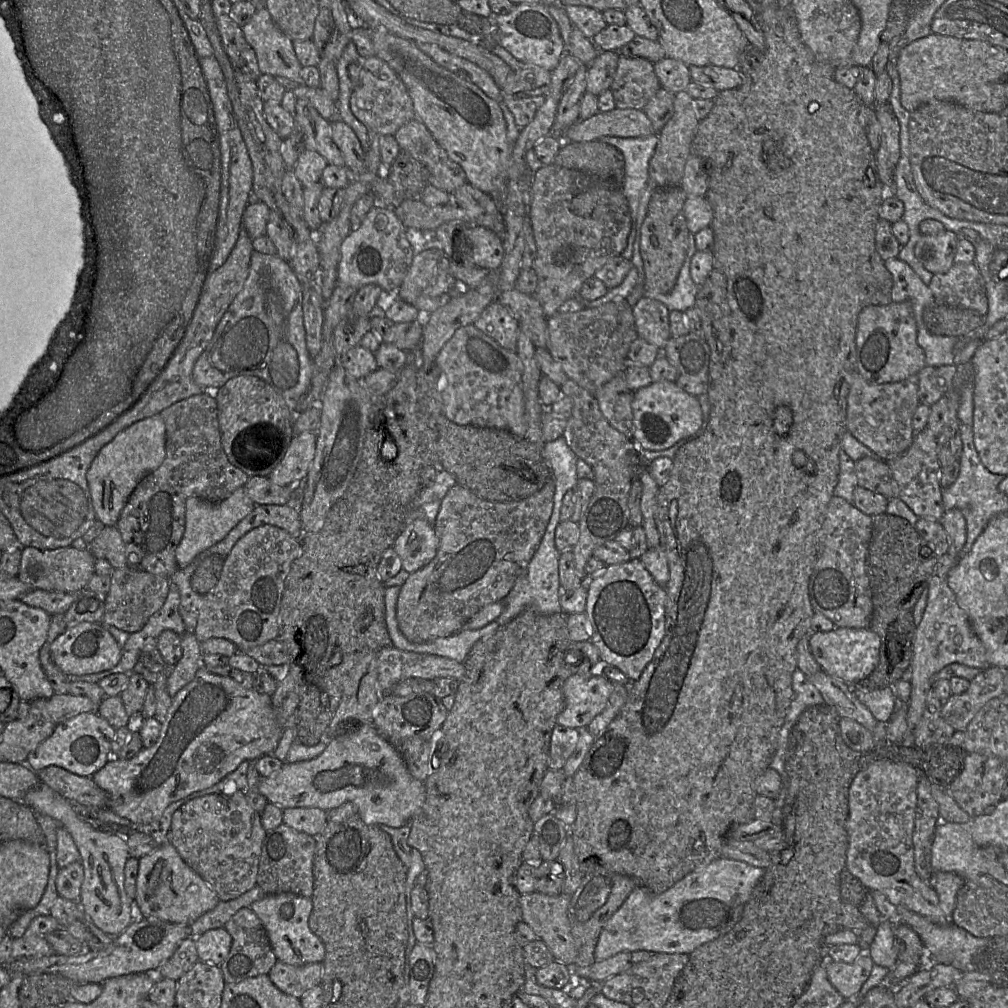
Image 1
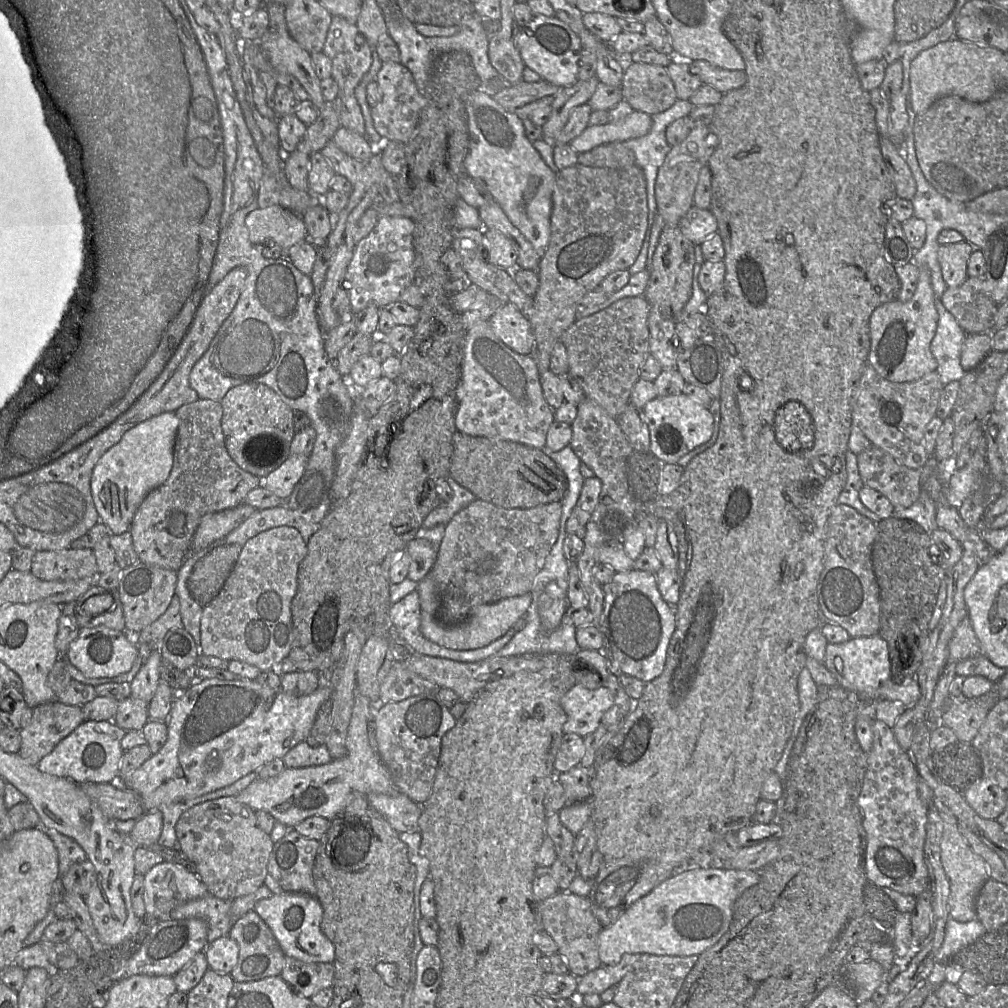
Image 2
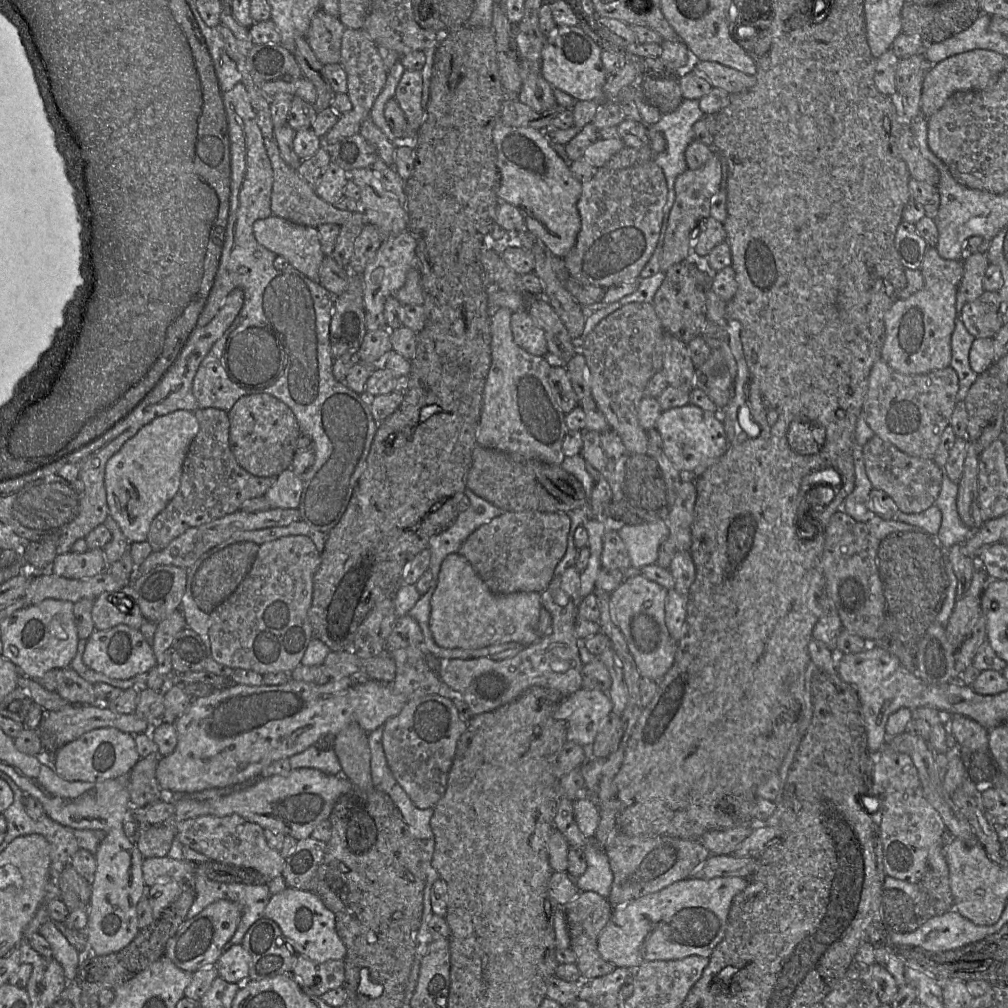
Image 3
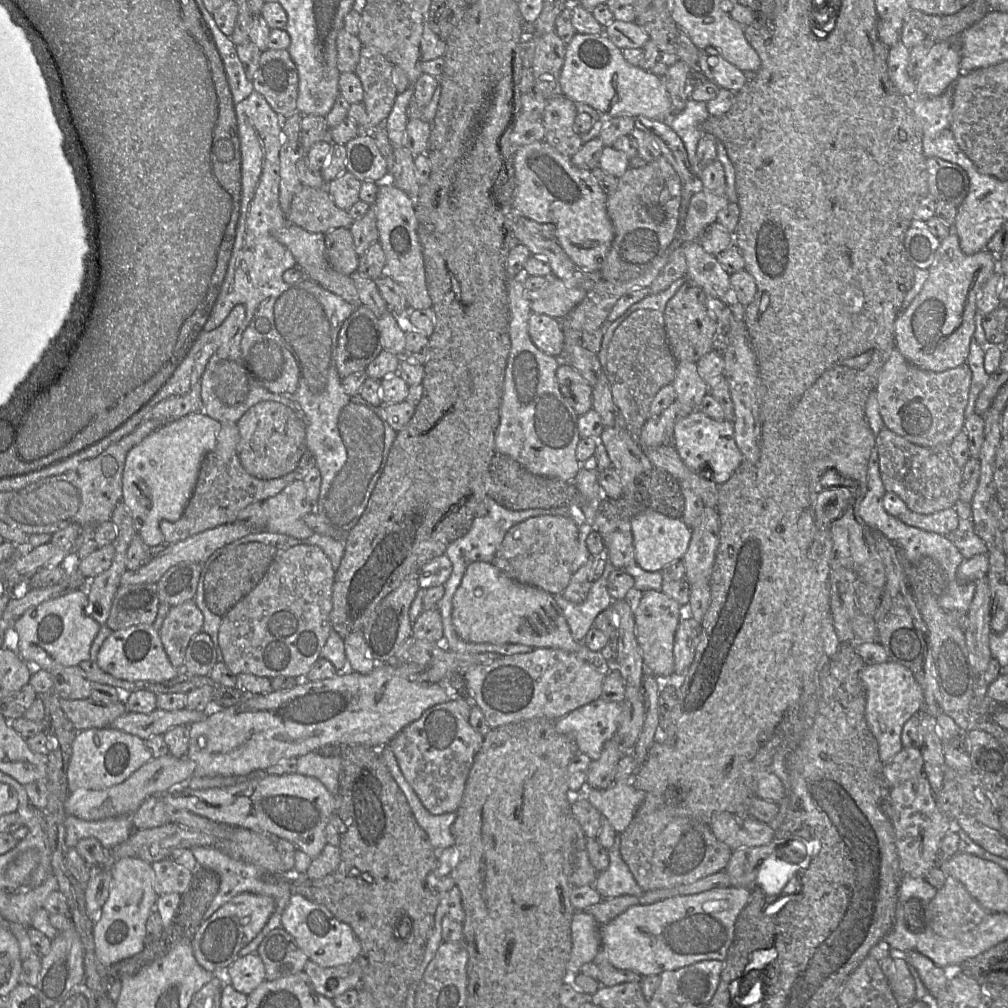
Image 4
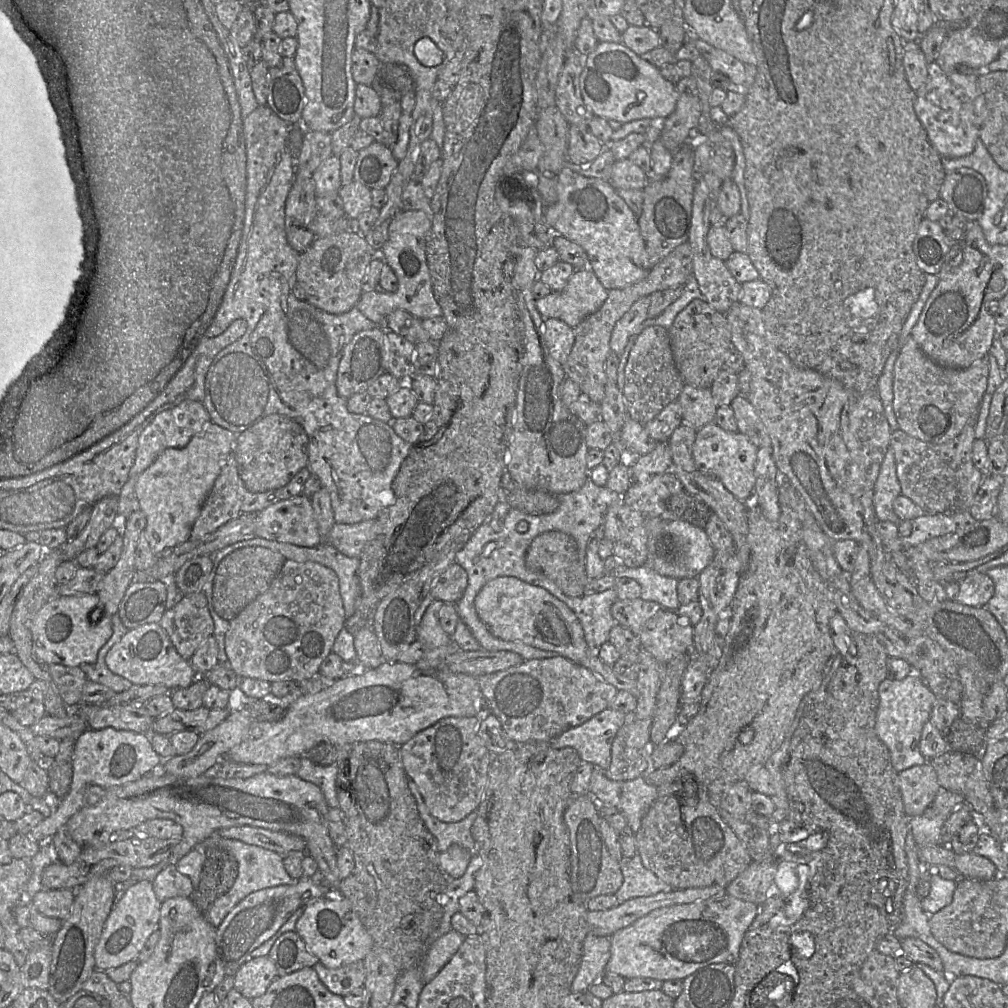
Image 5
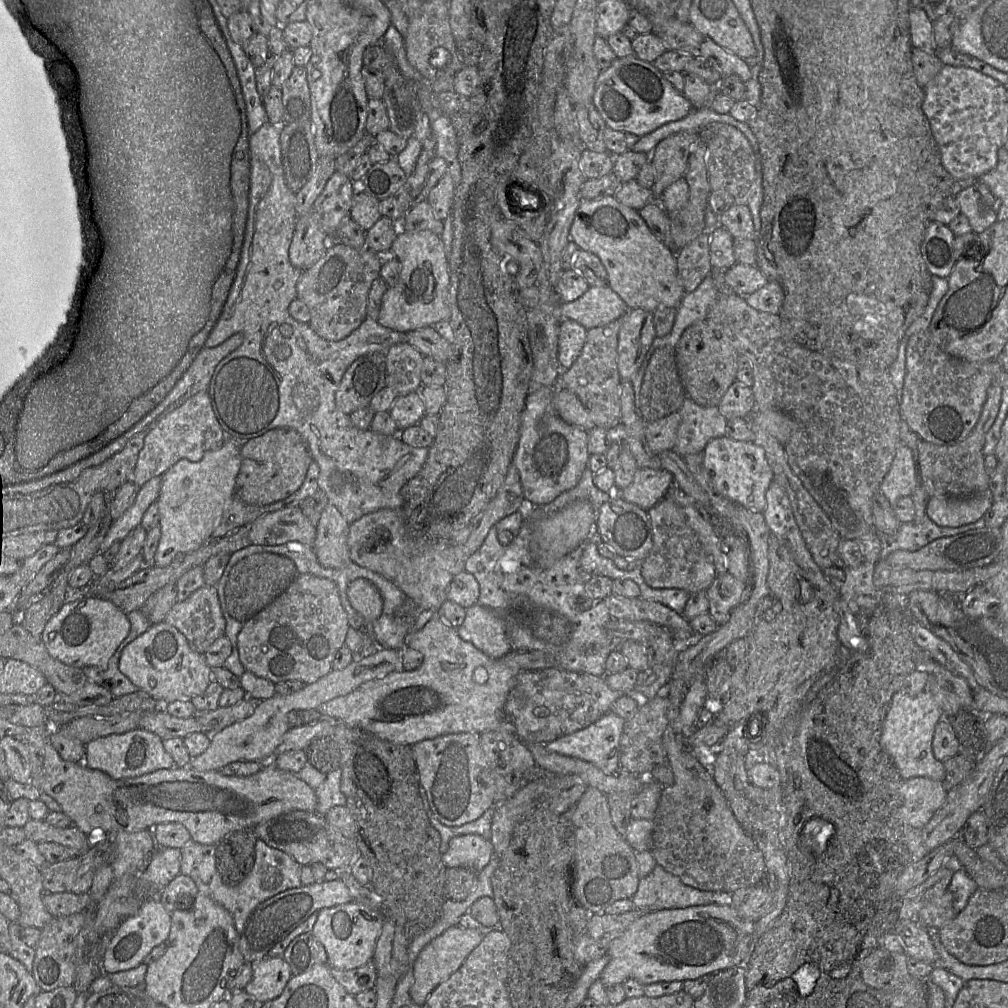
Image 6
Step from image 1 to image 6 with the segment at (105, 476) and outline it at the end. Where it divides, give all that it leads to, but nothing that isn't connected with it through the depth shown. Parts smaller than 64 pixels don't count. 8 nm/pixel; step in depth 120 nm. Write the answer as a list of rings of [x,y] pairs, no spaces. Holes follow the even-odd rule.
[[[227,439],[216,449],[207,451],[201,460],[180,460],[161,476],[161,489],[156,500],[161,536],[154,557],[155,566],[169,566],[177,558],[195,551],[212,539],[215,527],[236,496],[236,479],[241,466],[240,444]]]

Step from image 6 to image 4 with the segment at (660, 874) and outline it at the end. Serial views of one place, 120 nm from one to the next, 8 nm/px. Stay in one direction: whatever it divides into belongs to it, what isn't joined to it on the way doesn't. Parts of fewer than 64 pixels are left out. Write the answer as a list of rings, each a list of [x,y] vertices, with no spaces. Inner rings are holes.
[[[616,842],[615,847],[607,848],[606,851],[609,856],[609,866],[598,874],[592,887],[602,898],[642,895],[644,891],[637,884],[620,855],[619,842]]]

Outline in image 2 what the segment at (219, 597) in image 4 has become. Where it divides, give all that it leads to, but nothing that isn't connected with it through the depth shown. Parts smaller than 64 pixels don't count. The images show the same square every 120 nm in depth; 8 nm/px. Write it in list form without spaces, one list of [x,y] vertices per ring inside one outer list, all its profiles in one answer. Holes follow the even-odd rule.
[[[233,544],[210,549],[208,551],[211,552],[193,566],[188,579],[188,591],[202,608],[221,592],[236,565],[242,547],[241,544]]]

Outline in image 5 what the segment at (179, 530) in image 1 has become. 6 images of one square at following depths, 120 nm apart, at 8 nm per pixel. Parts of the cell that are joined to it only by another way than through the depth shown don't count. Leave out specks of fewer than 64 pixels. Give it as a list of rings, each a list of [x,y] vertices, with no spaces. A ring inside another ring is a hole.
[[[232,453],[223,466],[211,492],[202,506],[201,513],[192,527],[190,540],[200,540],[243,514],[258,513],[281,500],[290,499],[302,494],[305,483],[311,474],[312,473],[308,468],[304,468],[281,488],[260,493],[250,492],[245,487],[244,482],[238,473],[237,462]]]

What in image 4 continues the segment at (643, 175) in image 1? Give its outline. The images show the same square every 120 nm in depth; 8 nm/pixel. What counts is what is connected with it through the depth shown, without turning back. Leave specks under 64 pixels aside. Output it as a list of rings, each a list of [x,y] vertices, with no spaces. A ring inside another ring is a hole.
[[[688,99],[682,111],[674,112],[667,121],[664,121],[682,140],[694,175],[697,145],[704,133],[702,124],[709,116],[705,102]]]

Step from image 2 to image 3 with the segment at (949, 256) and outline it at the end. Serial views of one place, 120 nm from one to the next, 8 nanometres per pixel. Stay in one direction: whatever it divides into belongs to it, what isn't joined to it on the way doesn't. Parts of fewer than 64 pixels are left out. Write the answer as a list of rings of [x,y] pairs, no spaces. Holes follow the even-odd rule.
[[[986,253],[965,254],[962,263],[964,274],[959,285],[956,301],[959,312],[965,303],[975,300],[985,291],[983,280],[990,265]]]

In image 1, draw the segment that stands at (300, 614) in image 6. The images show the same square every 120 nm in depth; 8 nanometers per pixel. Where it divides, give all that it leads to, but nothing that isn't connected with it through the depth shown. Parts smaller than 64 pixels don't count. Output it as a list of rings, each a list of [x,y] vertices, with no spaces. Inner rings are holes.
[[[261,525],[240,538],[226,558],[217,585],[202,596],[196,639],[202,642],[223,638],[233,642],[238,650],[276,640],[285,579],[300,551],[300,539],[273,525]]]

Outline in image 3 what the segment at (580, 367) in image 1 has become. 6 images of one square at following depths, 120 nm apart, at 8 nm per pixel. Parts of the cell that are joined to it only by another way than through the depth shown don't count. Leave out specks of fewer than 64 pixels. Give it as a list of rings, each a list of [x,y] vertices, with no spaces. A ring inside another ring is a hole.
[[[632,302],[603,318],[587,336],[578,339],[578,353],[584,356],[590,373],[592,399],[630,454],[647,454],[648,438],[639,423],[638,409],[648,381],[663,369],[664,332],[652,303]]]

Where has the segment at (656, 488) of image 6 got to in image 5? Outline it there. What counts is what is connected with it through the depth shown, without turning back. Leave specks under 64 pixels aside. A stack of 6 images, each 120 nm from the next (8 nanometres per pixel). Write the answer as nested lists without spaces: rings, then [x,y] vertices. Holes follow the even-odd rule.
[[[658,442],[653,451],[634,458],[631,464],[632,480],[645,481],[654,475],[671,471],[673,465],[668,442]]]

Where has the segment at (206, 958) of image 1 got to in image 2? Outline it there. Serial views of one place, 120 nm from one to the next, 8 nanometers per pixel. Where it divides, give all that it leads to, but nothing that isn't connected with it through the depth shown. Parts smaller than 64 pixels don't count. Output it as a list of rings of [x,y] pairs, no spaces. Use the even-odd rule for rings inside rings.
[[[230,935],[222,936],[208,943],[205,955],[211,969],[230,974],[238,962],[239,946]]]

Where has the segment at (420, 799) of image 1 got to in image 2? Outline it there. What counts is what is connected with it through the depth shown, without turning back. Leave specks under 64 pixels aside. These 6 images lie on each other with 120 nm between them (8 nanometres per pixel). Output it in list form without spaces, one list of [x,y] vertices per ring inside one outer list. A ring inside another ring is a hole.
[[[356,686],[354,707],[346,736],[347,754],[344,757],[332,759],[331,762],[323,765],[304,768],[285,767],[274,777],[258,778],[236,798],[252,810],[266,811],[276,821],[294,828],[311,816],[322,816],[331,821],[344,811],[354,794],[388,795],[400,792],[371,740],[370,724],[376,707],[378,705],[374,706],[369,698],[357,690]]]

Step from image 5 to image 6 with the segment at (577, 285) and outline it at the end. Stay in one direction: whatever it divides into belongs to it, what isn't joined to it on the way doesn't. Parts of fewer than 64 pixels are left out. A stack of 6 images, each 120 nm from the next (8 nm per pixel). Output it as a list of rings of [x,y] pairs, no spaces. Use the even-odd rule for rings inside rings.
[[[607,284],[601,287],[590,286],[578,299],[559,303],[562,319],[574,320],[587,330],[623,318],[629,310],[631,309]]]

